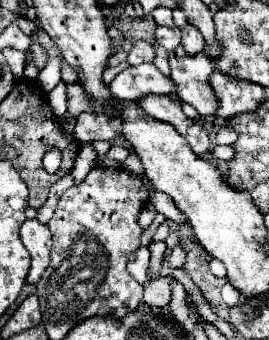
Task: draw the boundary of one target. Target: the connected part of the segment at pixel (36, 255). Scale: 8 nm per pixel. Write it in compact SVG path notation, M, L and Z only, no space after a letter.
M27 219L21 225L21 241L31 255L31 269L27 275L27 283L37 283L43 271L51 263L51 231L47 225L41 225L37 219Z

